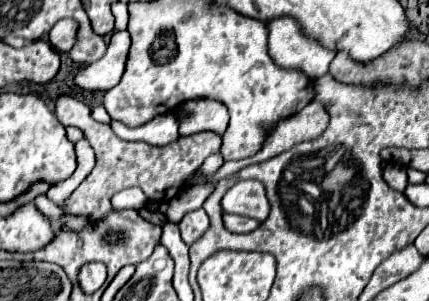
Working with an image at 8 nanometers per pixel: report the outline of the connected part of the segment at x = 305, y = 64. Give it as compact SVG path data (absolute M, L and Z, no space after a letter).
M273 20L269 24L267 48L271 60L279 68L297 70L309 80L327 74L329 62L335 58L325 48L319 48L319 44L303 40L303 36L299 36L299 28L295 28L295 20Z

